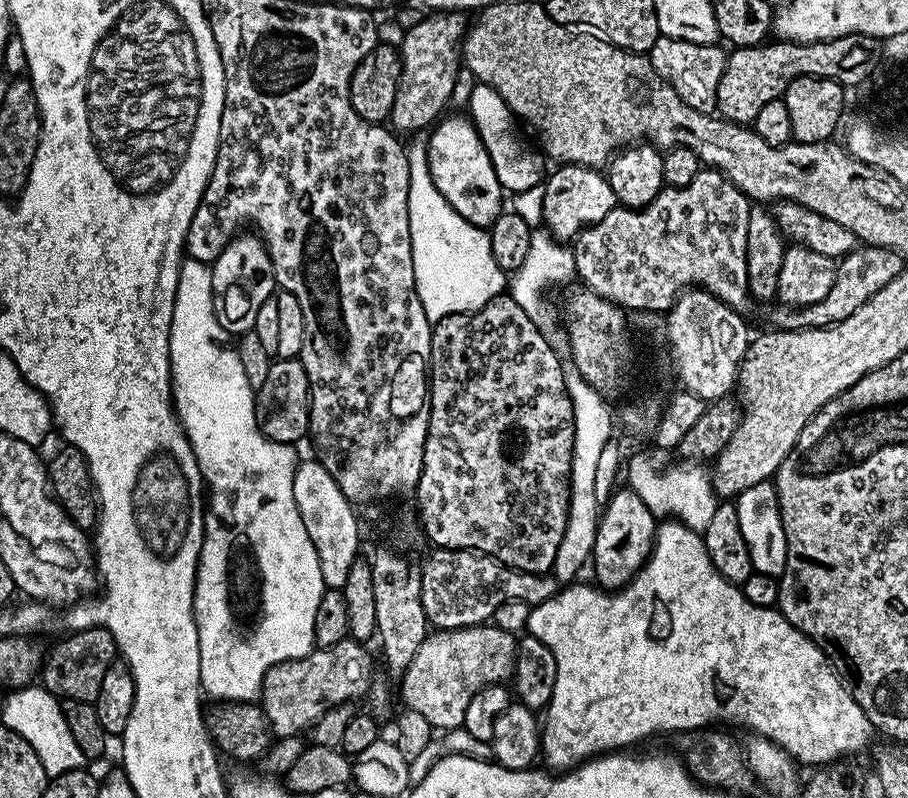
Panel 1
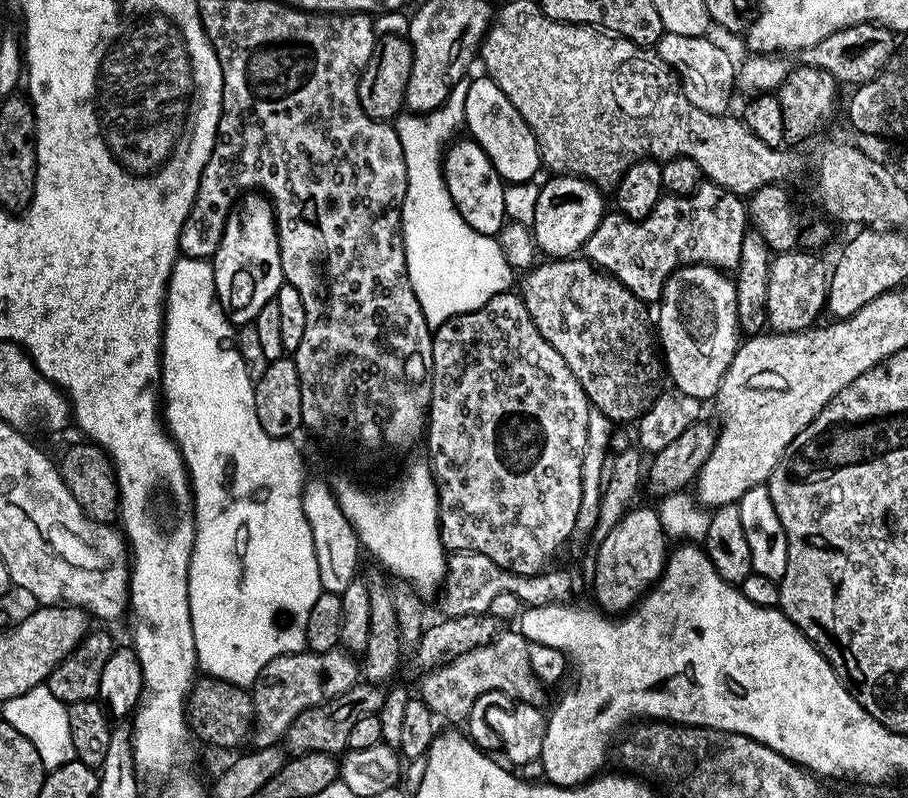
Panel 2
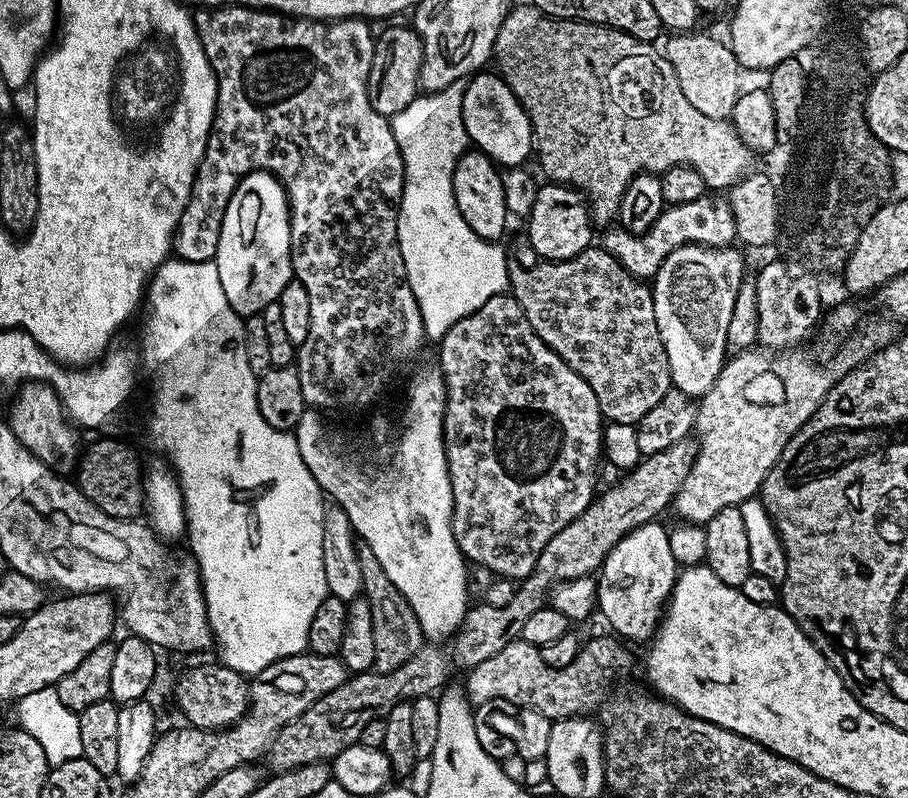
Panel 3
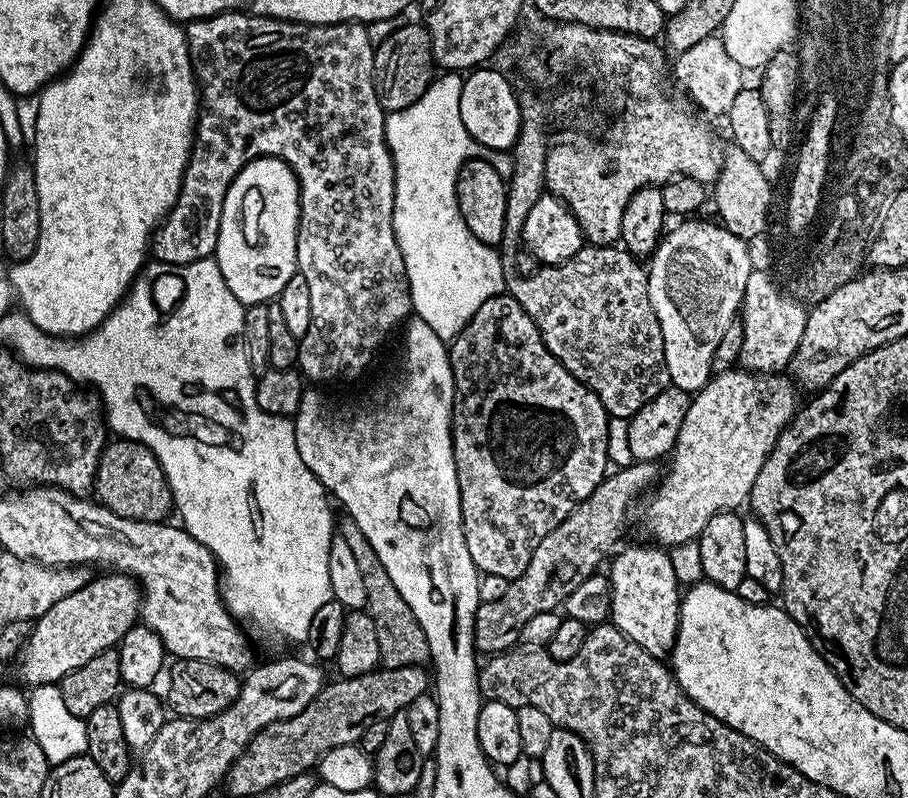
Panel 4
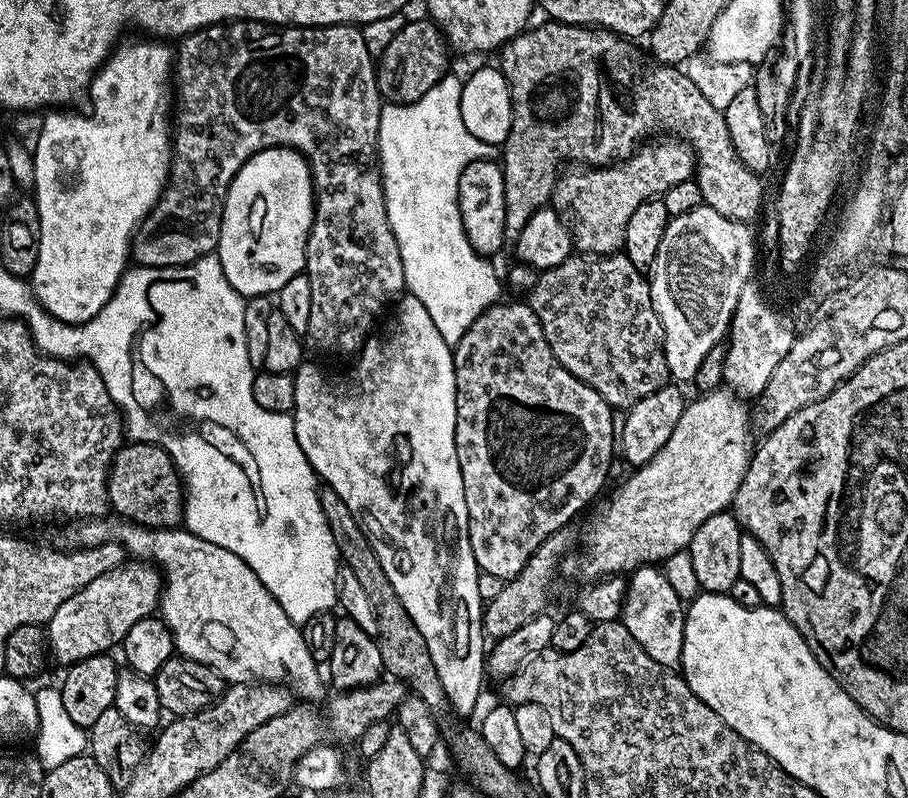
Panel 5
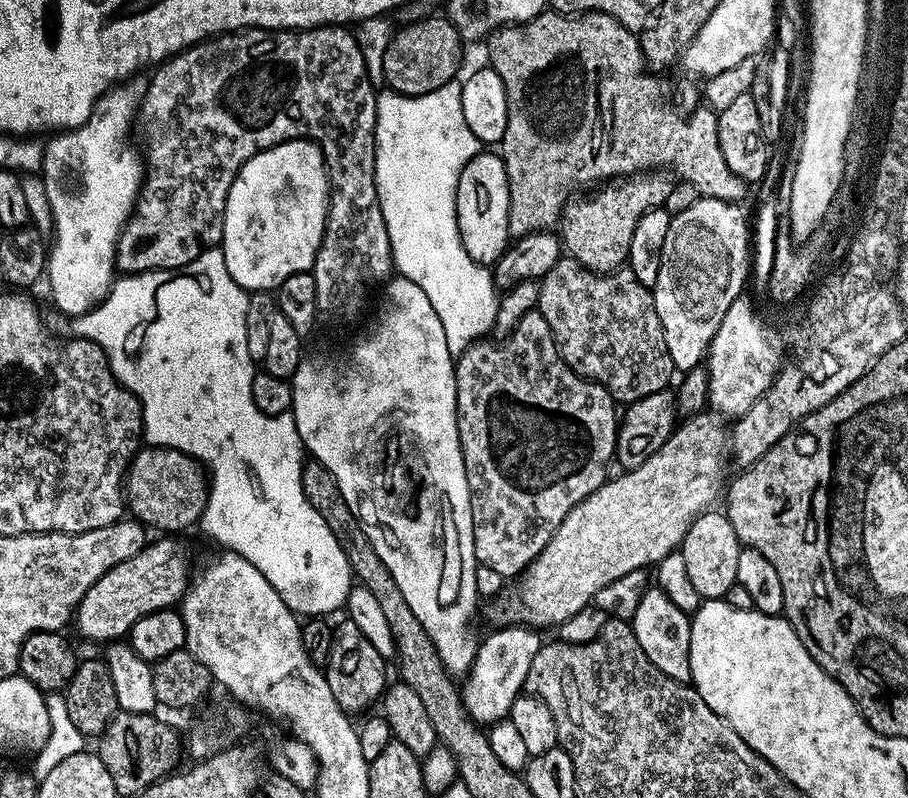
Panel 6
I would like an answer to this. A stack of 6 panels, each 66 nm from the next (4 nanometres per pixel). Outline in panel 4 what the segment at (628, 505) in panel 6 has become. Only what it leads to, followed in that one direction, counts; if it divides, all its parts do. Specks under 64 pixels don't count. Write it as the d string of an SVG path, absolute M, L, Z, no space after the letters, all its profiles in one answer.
M747 370L718 372L705 388L689 399L686 418L682 418L682 430L667 461L668 473L665 471L659 477L651 493L652 501L644 508L644 516L648 519L644 528L656 539L653 541L657 545L671 546L696 540L714 514L739 509L739 504L747 501L754 478L758 476L758 470L762 470L762 462L798 411L797 385L787 375L784 376L778 377L776 384L767 384L764 381L767 379Z

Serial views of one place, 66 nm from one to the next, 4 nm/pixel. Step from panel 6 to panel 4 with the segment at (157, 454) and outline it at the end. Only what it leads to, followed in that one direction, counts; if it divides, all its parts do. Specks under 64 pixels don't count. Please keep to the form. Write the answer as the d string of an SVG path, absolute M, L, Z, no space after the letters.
M116 438L113 441L113 444L112 441L105 443L100 454L94 485L95 499L125 520L155 524L167 521L171 517L168 515L173 515L174 501L168 479L156 455L136 440Z

